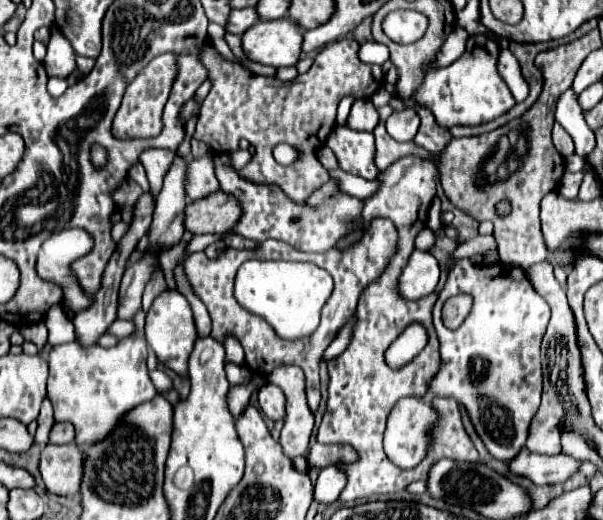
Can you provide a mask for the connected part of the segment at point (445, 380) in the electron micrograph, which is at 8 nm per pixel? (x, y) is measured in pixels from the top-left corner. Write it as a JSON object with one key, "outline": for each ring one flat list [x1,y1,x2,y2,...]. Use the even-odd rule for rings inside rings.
{"outline":[[472,259,458,261,446,279,444,289,438,295,438,301,434,305,434,327,440,339,440,369,436,377,428,385,428,397,452,397,460,405,466,407,470,421,474,423,474,429,478,437,482,439,488,453,500,461,510,461,526,443,528,437,528,425,538,411,540,395,542,395,542,359,540,359,540,341,546,331,550,319,550,307,546,301,538,297,534,287,530,285,526,273,518,269,516,265,508,265,508,269,502,263,494,265,476,265],[454,295,470,295,474,299,472,311,464,319,464,323,458,329,448,329,442,323,442,303]]}

